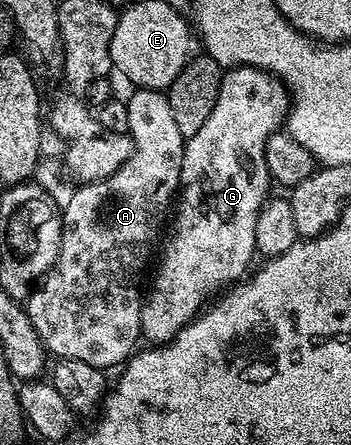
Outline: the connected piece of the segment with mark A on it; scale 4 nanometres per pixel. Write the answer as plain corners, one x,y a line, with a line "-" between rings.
135,88
131,90
131,95
126,95
125,101
128,108
128,128
126,133
131,135
131,145
133,147
131,155
105,180
88,182
78,187
79,191
68,200
67,206
62,207
63,215
63,235
59,245
59,255
55,258
55,263
51,269
43,275
41,281
32,289
31,293
25,299
25,309
33,328
37,328
37,336
41,336
44,346
56,359
69,358
71,360
85,360
85,364
93,364
100,368
107,366
118,367
126,363
132,354
136,353
137,347
141,342
143,329
141,328
141,312
143,311
144,291
139,291
139,285
143,282
143,269
147,266
147,261
151,258
151,245
155,242
155,237
159,234
159,229
163,226
163,221
168,221
169,211
172,209
171,201
176,201
181,187
181,168
183,167
183,147
185,140
181,136
181,128
177,128
177,120
173,120
173,108
169,108
169,100
162,89
142,89

